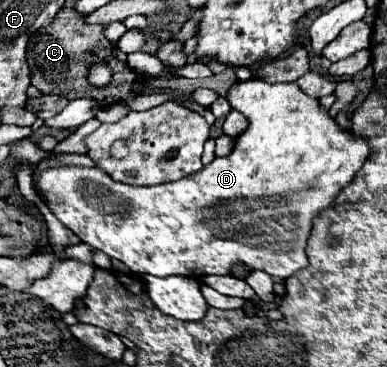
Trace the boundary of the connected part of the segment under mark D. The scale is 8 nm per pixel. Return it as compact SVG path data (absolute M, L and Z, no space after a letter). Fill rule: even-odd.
M250 78L246 82L238 80L230 86L228 94L226 94L230 106L238 112L242 112L248 118L248 128L246 132L242 132L242 136L236 138L234 150L226 156L226 158L214 158L208 166L204 166L200 172L194 172L192 176L186 176L184 180L172 182L172 184L158 184L158 186L128 186L128 184L118 184L114 182L106 172L102 172L100 168L50 168L48 172L42 172L36 180L36 190L44 196L48 208L56 214L56 218L60 218L60 222L70 228L84 244L90 244L92 248L102 250L104 254L108 254L110 258L116 258L120 262L124 262L134 274L154 274L154 276L192 276L192 278L202 278L208 274L232 274L234 266L242 264L250 270L262 270L270 276L276 278L288 278L294 272L306 268L308 258L306 258L306 242L310 238L310 230L312 230L312 220L320 216L320 212L328 206L334 204L336 196L348 188L352 184L352 180L356 178L358 170L366 164L368 156L370 156L370 140L358 134L352 134L350 130L344 130L338 126L338 122L320 106L320 102L308 94L304 94L296 82L288 82L288 84L266 84L258 78ZM240 198L248 198L248 200L262 200L262 198L272 198L276 200L276 208L272 214L268 214L266 210L252 210L250 212L250 220L248 222L226 222L226 200L240 200Z

